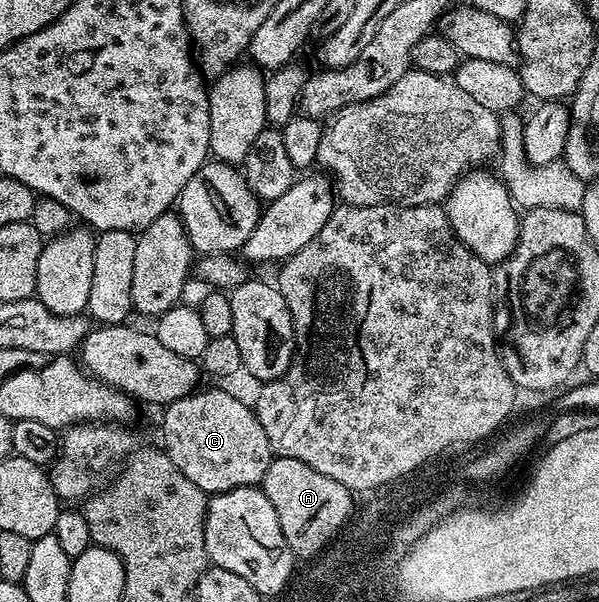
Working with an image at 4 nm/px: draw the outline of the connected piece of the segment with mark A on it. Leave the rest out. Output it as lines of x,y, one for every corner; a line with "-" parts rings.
283,455
271,458
260,489
272,501
272,509
280,517
284,541
288,541
299,560
313,561
325,552
339,538
347,525
346,516
356,507
353,494
340,481
332,481
332,477
324,477
324,473
312,469
312,465

